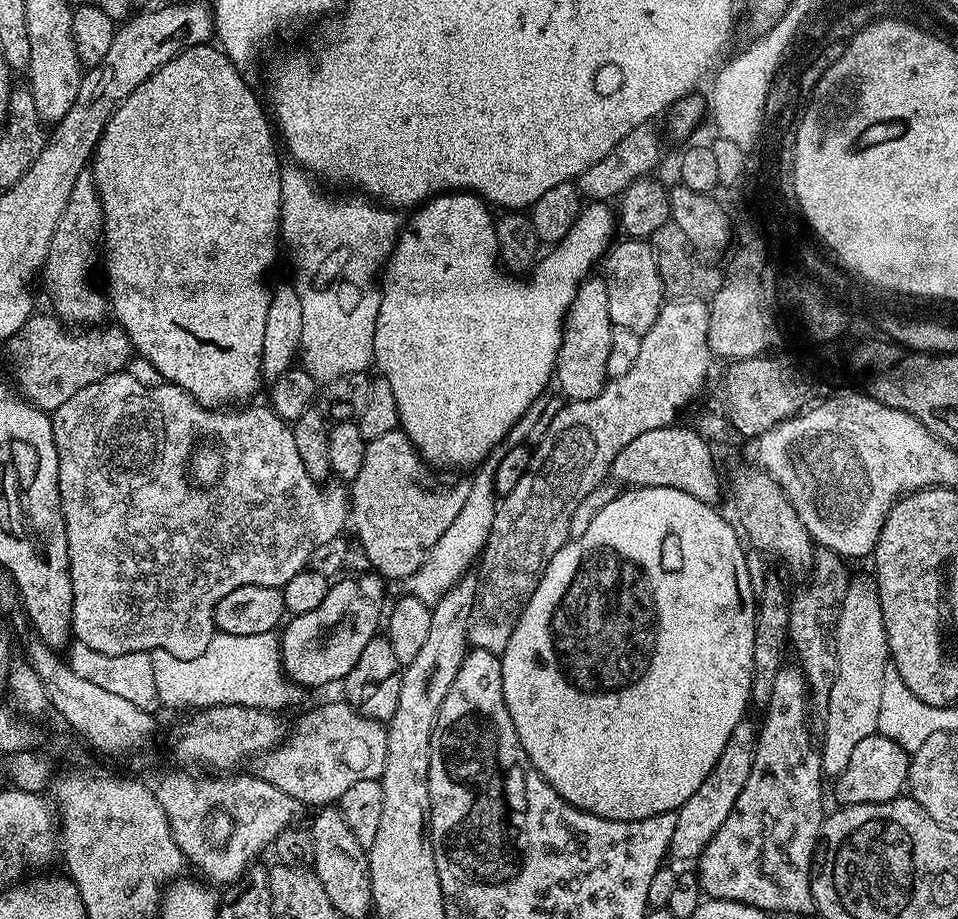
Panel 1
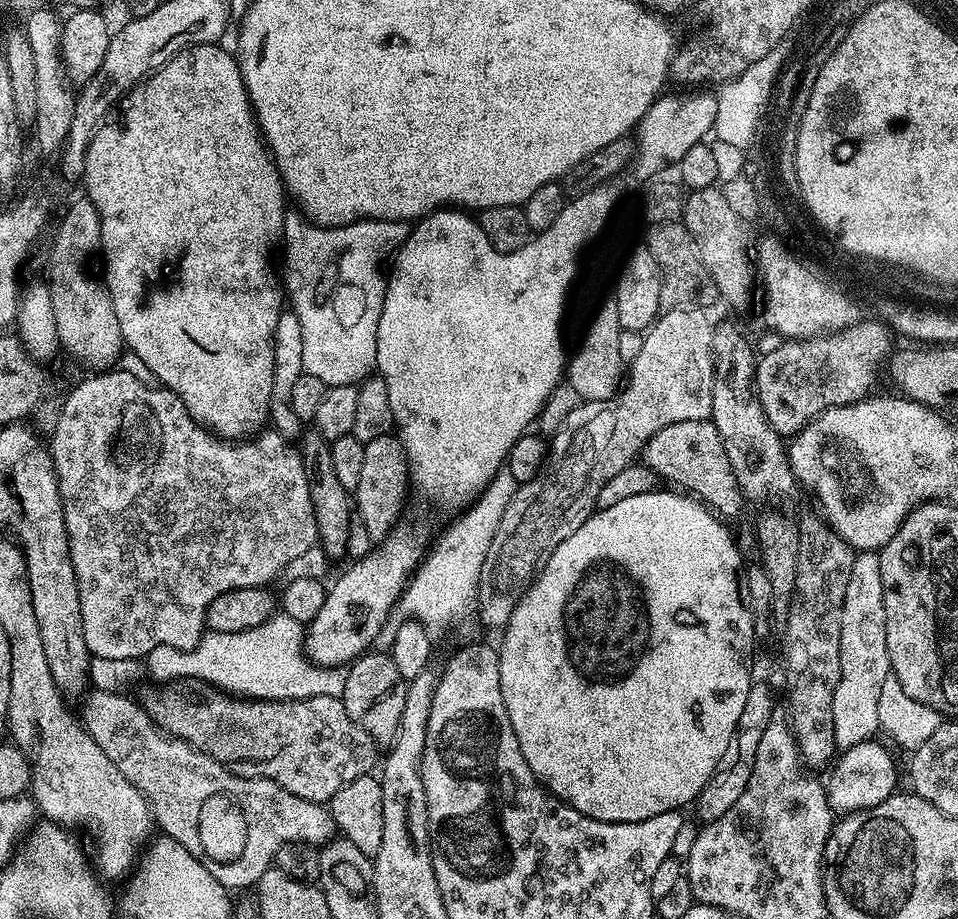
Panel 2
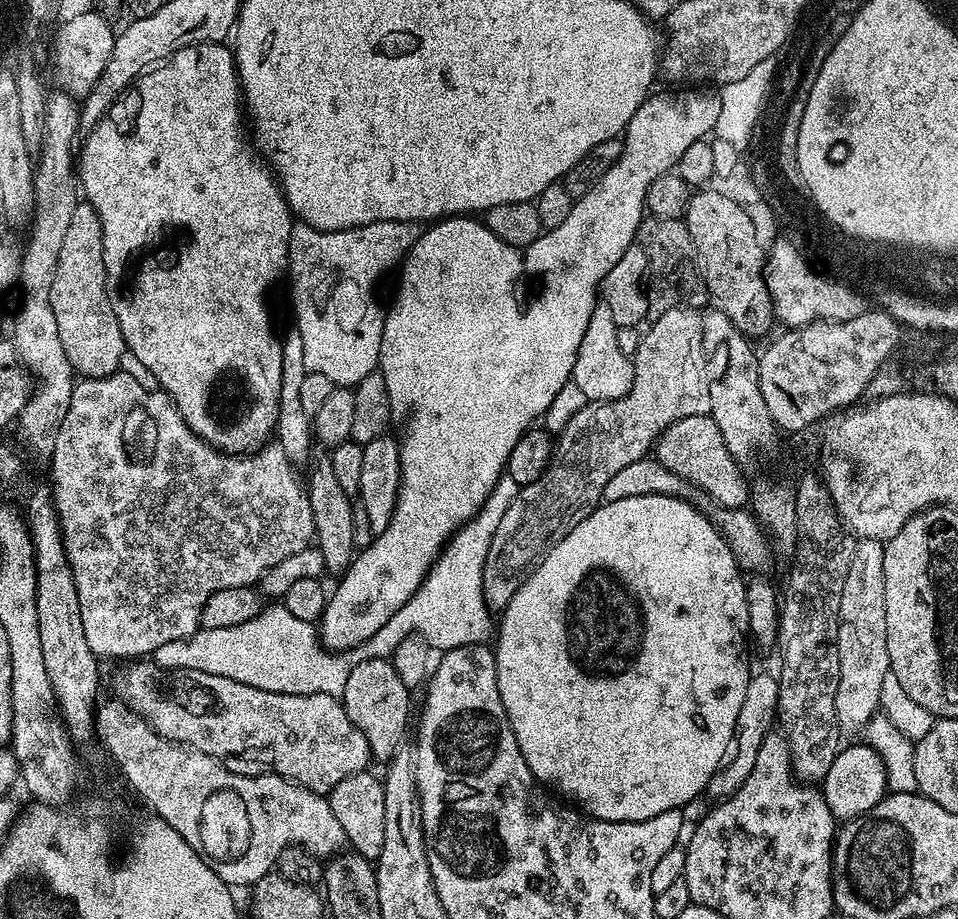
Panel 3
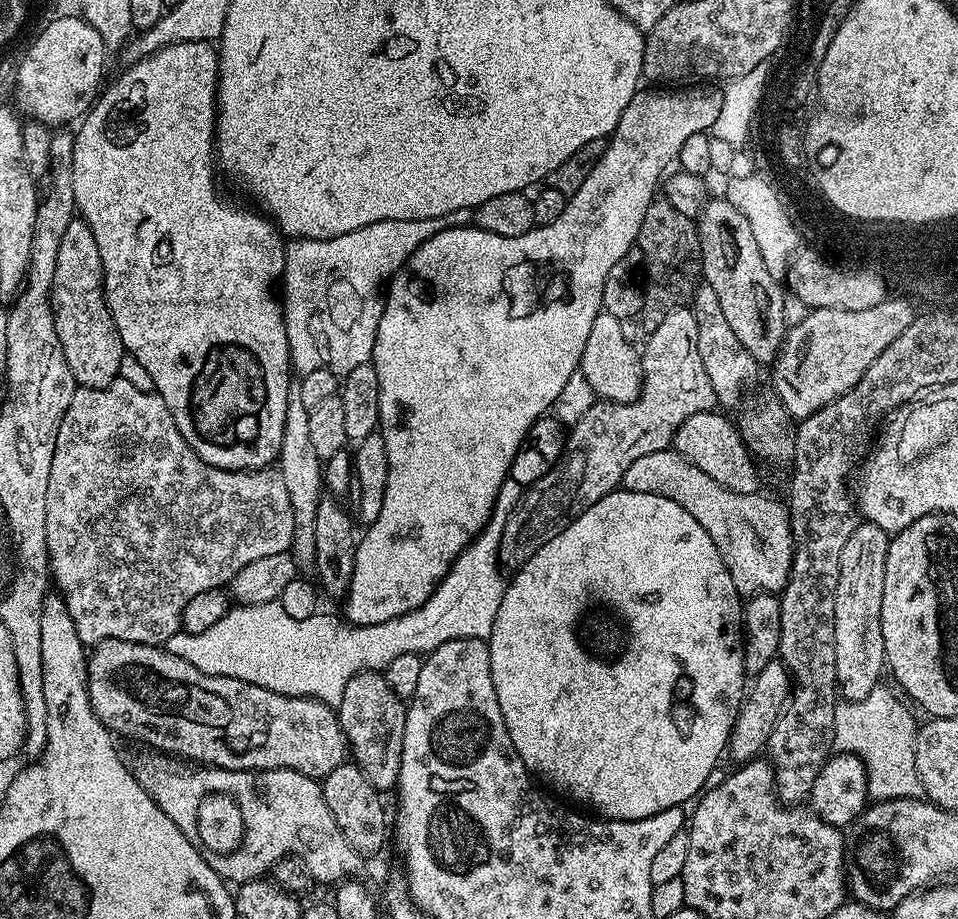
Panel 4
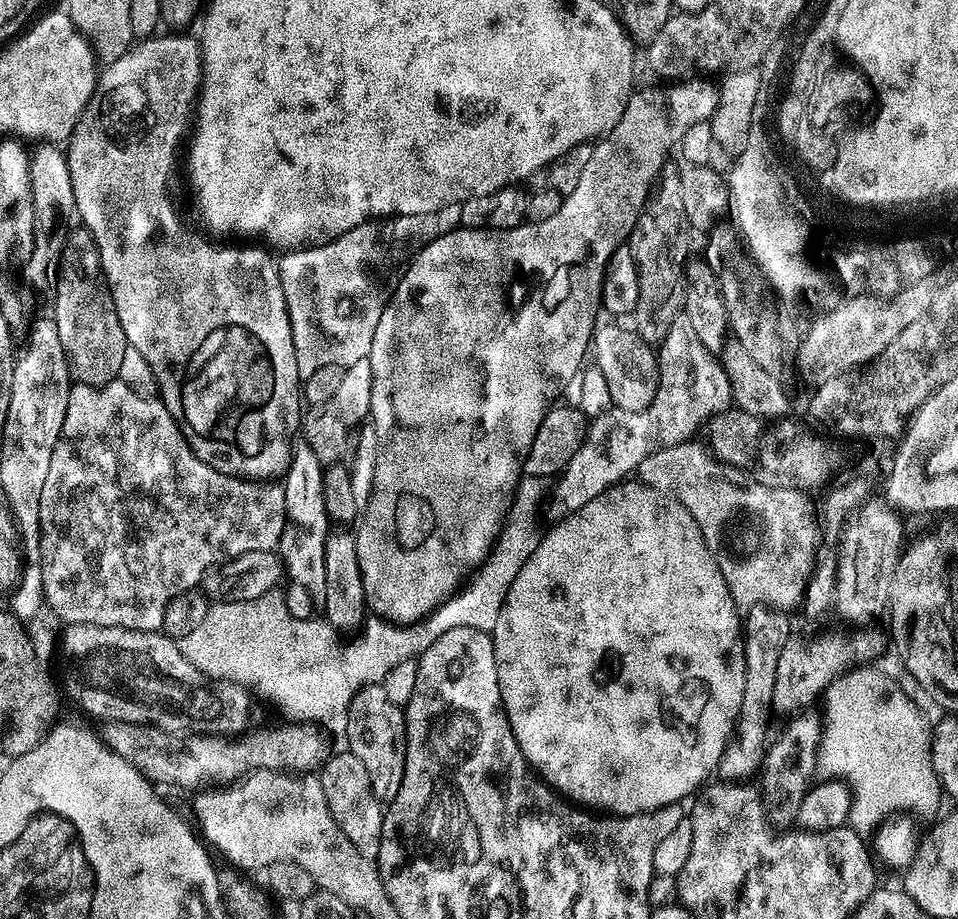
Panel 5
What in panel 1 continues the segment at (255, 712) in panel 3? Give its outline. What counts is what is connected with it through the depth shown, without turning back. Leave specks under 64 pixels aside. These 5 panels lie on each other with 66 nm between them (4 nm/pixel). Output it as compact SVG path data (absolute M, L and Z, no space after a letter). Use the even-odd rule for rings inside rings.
M347 702L340 704L320 704L312 708L296 724L296 733L285 735L284 739L272 749L263 753L255 761L255 775L270 782L282 794L290 794L297 805L316 804L328 806L338 802L354 782L379 780L382 770L386 766L386 750L388 749L388 729L381 721L371 720L360 716Z

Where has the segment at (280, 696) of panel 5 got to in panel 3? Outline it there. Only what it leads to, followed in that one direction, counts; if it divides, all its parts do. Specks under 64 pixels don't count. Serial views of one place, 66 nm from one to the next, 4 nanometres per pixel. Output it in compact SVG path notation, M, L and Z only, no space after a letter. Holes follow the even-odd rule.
M501 475L480 513L466 521L448 539L428 577L420 583L410 602L406 602L406 606L402 606L402 610L398 610L394 618L390 618L390 622L386 622L386 626L382 626L382 630L378 630L378 634L374 634L362 647L329 654L318 639L316 624L302 622L302 618L294 618L290 610L276 606L265 607L238 626L206 628L197 630L188 640L166 642L166 646L158 646L154 663L161 670L205 672L266 692L307 696L330 694L340 698L354 665L361 664L364 659L389 659L394 650L398 650L398 642L407 636L421 636L432 650L488 644L494 636L494 616L484 601L482 570L490 542L494 542L494 530L498 530L498 522L502 522L502 514L506 514L510 502L514 502L517 491L514 478Z

